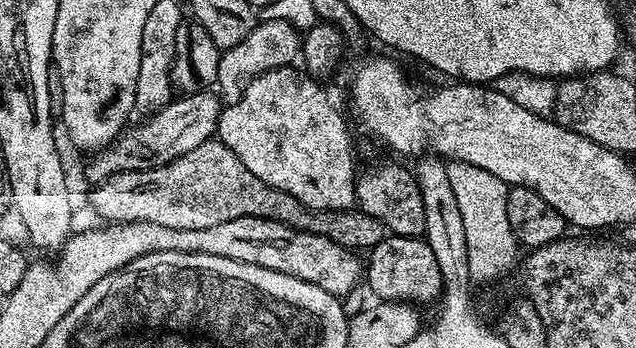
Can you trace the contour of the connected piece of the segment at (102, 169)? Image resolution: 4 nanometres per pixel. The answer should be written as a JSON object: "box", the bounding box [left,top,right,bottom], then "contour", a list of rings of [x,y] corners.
{"box":[85,88,224,183],"contour":[[[198,88],[192,93],[195,94],[187,98],[175,97],[166,106],[159,107],[153,116],[146,116],[139,126],[131,125],[123,130],[105,150],[97,151],[91,157],[94,159],[85,163],[87,183],[102,183],[121,170],[146,170],[150,166],[162,166],[184,156],[184,152],[192,152],[192,148],[200,148],[200,144],[215,137],[224,109],[221,97],[210,88]]]}

